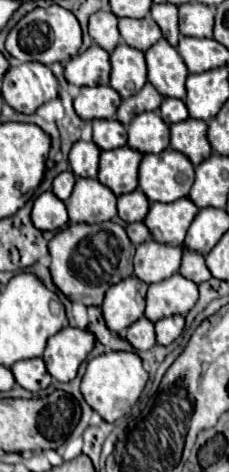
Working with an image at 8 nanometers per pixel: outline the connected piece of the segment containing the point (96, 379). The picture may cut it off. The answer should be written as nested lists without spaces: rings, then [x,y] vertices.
[[[108,351],[98,355],[96,359],[88,361],[86,373],[82,377],[82,397],[86,403],[108,423],[118,421],[120,417],[128,415],[136,401],[140,399],[148,381],[148,373],[142,367],[142,359],[132,351]]]

